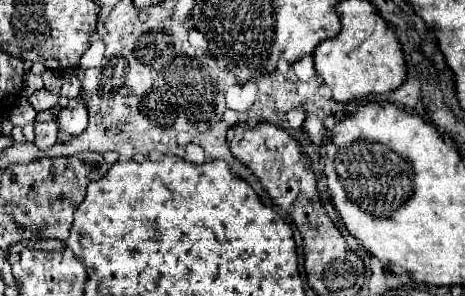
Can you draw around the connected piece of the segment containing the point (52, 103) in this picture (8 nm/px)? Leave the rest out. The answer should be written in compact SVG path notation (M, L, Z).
M45 88L37 90L31 98L29 98L29 104L35 108L35 110L47 110L47 108L55 108L57 106L57 100L59 96L47 92Z

